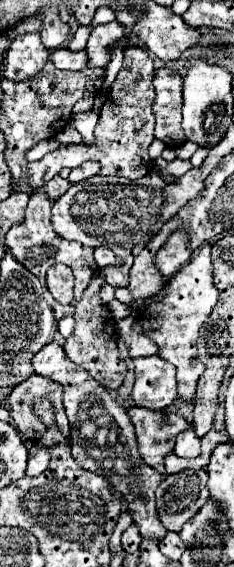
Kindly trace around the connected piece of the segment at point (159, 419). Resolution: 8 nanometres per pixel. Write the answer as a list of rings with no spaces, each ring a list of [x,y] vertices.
[[[131,407],[129,417],[137,431],[139,455],[143,463],[159,471],[163,477],[167,477],[163,459],[167,457],[167,453],[173,451],[177,435],[185,431],[189,425],[179,413],[171,409],[151,411],[143,407]]]

